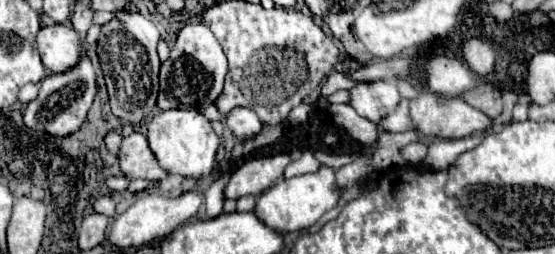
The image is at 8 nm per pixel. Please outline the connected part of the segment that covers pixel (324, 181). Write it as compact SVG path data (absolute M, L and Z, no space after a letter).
M322 167L318 173L282 179L280 183L272 185L268 191L264 191L256 199L254 215L270 229L286 235L292 231L296 233L296 231L312 227L322 217L322 213L326 213L338 203L338 199L340 199L340 193L334 187L334 169Z

